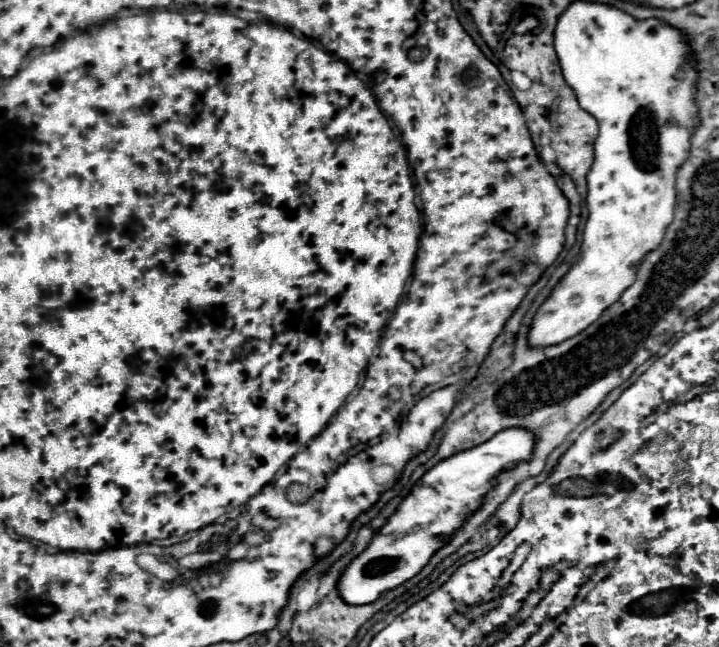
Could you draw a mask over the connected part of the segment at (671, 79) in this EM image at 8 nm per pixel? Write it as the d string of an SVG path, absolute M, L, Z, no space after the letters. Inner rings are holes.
M575 1L571 3L565 13L559 17L557 21L557 29L555 29L555 51L563 69L563 77L565 83L575 91L579 105L591 113L597 121L599 121L599 135L595 139L595 161L587 173L587 209L589 209L589 217L585 221L585 229L583 229L583 243L581 243L581 251L577 257L577 263L569 269L569 273L555 285L555 289L551 291L551 295L545 299L545 303L537 309L533 323L529 327L527 333L527 343L531 347L551 347L557 343L563 343L571 337L575 337L577 333L581 333L583 329L587 329L593 321L599 319L599 315L619 299L619 295L635 281L635 271L639 267L639 263L643 261L643 255L647 255L647 251L653 251L659 247L667 225L673 219L673 209L675 209L675 173L679 163L683 163L687 159L687 151L689 151L689 139L691 139L691 127L695 127L697 119L695 119L695 101L693 101L693 93L695 93L695 67L691 67L691 63L687 63L687 59L683 59L683 55L687 55L687 43L683 43L683 35L679 35L679 31L675 31L673 27L667 27L665 23L659 23L659 19L647 19L647 21L637 21L631 15L627 15L625 11L619 11L611 5L601 5L601 3L583 3L583 1Z

